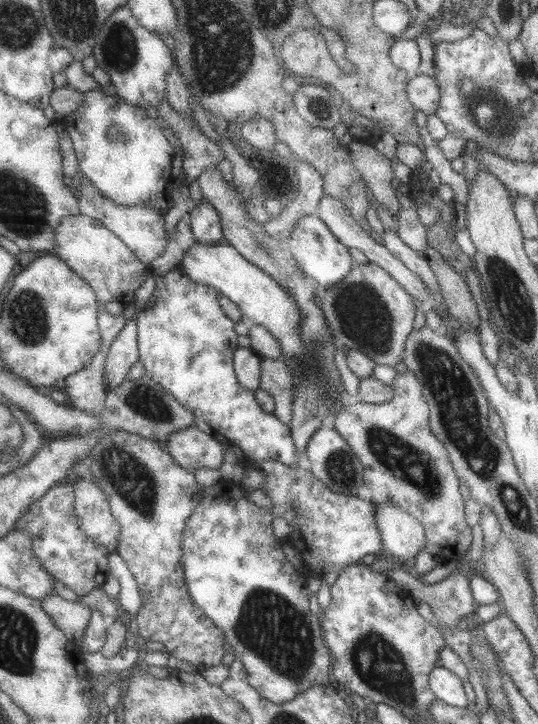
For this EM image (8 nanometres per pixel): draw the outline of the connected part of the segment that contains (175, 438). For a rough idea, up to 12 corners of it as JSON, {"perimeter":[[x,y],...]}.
{"perimeter":[[197,424],[164,446],[193,472],[220,470],[225,443]]}

